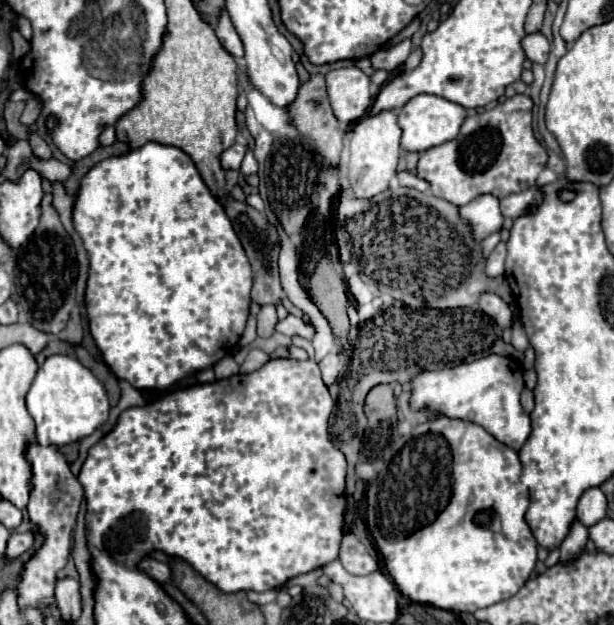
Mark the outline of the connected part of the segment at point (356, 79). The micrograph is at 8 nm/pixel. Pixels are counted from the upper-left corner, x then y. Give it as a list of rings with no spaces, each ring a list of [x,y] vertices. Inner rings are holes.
[[[341,67],[327,73],[327,95],[339,123],[351,125],[359,121],[369,105],[369,77],[357,67]]]

